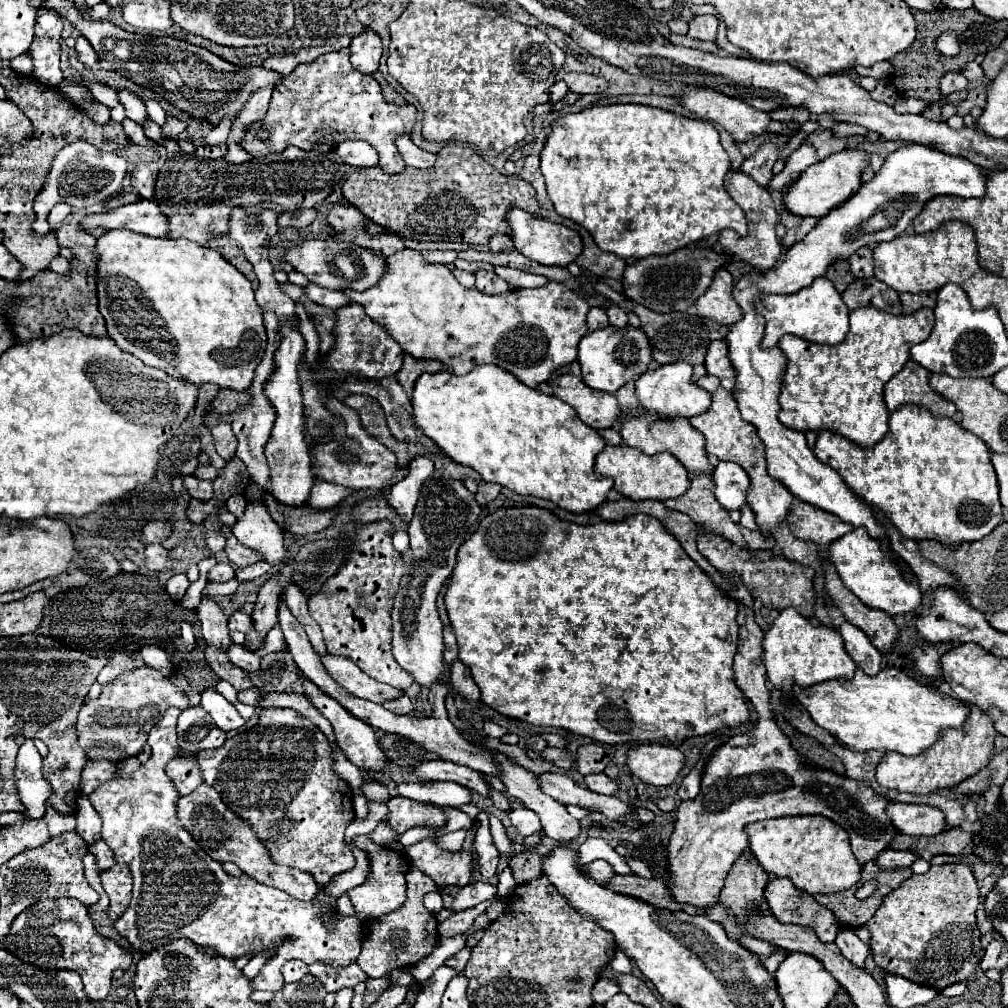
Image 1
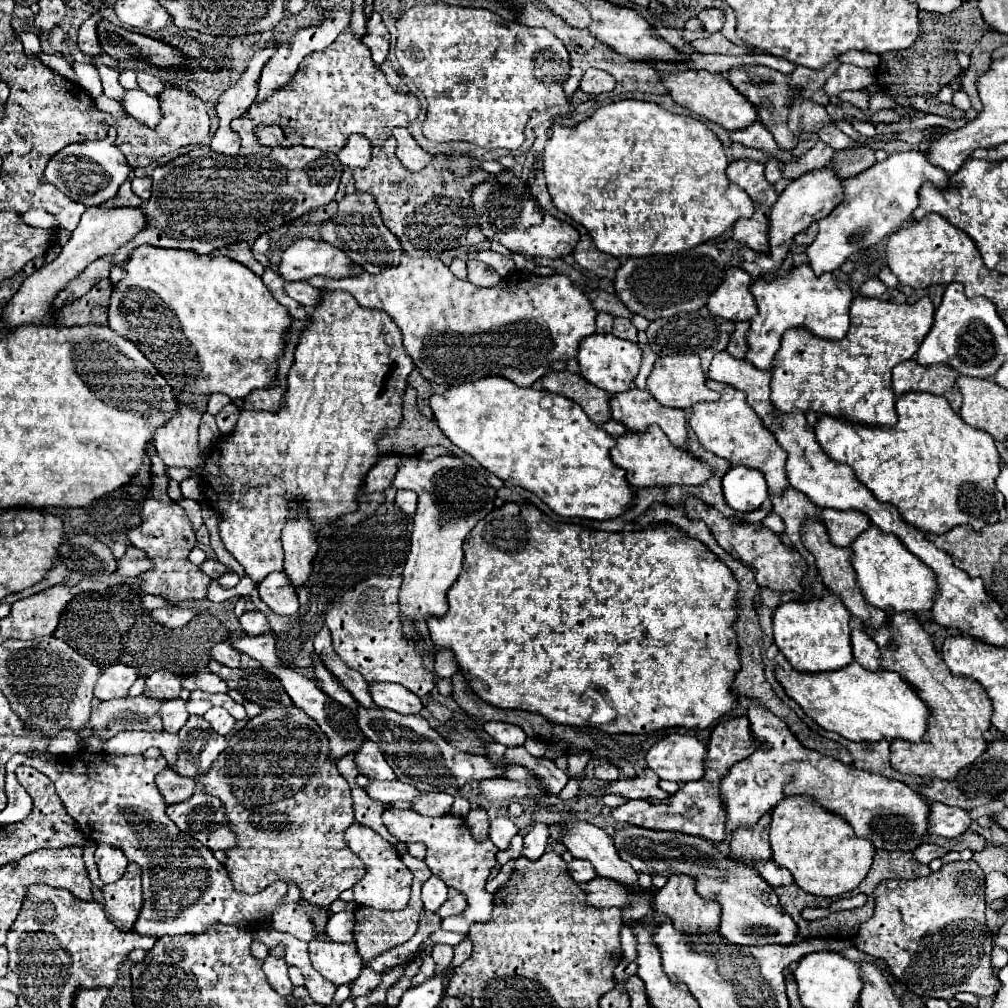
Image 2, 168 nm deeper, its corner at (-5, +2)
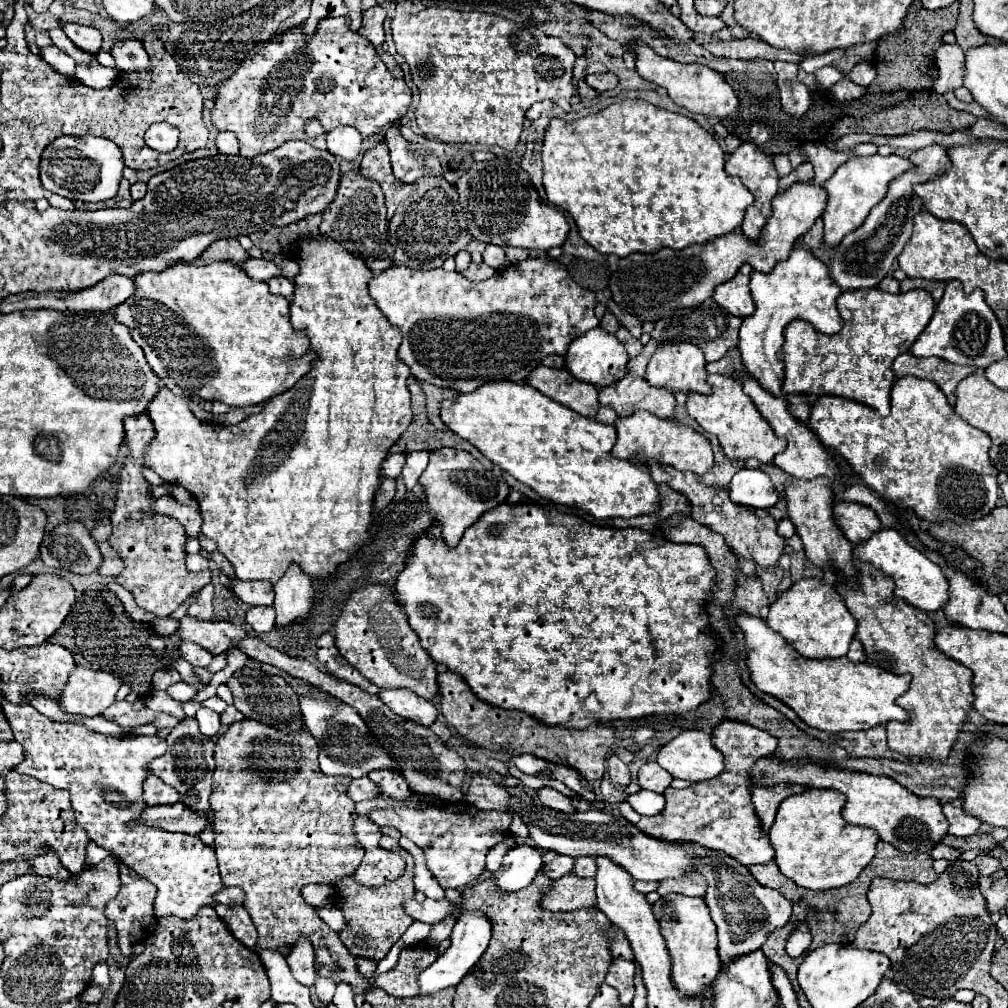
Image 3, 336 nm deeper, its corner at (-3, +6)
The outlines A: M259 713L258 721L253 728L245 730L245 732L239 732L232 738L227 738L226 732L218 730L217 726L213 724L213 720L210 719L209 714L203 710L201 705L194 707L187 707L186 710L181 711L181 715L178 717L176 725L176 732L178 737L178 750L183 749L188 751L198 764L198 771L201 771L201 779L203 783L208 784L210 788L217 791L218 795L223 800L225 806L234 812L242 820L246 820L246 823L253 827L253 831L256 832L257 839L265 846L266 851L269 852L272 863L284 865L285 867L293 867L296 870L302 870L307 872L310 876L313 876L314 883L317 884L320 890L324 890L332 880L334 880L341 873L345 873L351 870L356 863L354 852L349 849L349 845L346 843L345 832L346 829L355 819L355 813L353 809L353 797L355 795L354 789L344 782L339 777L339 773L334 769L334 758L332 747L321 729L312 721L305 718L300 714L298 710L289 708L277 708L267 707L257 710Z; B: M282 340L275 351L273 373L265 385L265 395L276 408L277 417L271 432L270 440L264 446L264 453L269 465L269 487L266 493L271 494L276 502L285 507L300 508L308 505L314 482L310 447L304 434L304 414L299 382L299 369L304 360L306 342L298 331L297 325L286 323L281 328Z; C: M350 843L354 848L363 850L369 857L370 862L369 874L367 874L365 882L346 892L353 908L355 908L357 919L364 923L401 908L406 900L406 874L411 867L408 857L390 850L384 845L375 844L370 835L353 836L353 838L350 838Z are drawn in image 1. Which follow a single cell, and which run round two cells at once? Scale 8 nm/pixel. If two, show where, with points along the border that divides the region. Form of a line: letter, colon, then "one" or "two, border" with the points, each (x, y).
A: two, border (227, 738), (218, 747), (196, 750), (191, 754)
B: one
C: one

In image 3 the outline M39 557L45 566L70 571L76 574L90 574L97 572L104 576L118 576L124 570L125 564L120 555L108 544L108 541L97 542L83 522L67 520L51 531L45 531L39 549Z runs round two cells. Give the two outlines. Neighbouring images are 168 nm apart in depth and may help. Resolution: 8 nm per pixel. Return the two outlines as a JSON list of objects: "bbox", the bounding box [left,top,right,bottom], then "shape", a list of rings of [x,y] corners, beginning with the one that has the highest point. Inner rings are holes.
[{"bbox":[39,520,103,574],"shape":[[[67,520],[51,531],[45,531],[39,549],[45,566],[76,574],[97,572],[103,556],[83,522]]]},{"bbox":[97,541,125,576],"shape":[[[108,541],[97,542],[97,546],[103,556],[103,562],[100,564],[97,573],[104,574],[104,576],[118,576],[125,567],[120,555],[110,547]]]}]

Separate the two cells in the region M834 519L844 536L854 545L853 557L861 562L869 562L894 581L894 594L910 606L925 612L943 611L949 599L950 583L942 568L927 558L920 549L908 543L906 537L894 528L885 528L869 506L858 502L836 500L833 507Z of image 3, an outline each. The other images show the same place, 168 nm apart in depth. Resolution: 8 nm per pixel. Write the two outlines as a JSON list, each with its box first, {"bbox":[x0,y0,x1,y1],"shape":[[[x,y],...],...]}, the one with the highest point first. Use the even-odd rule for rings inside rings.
[{"bbox":[833,500,883,546],"shape":[[[836,500],[833,511],[838,527],[854,546],[866,542],[883,527],[874,510],[858,502]]]},{"bbox":[853,527,950,612],"shape":[[[882,527],[866,542],[855,545],[853,557],[864,563],[869,562],[894,581],[895,597],[901,598],[910,606],[915,606],[925,612],[936,612],[943,611],[948,603],[950,583],[942,568],[920,552],[920,549],[914,548],[912,544],[908,543],[906,537],[894,528]]]}]

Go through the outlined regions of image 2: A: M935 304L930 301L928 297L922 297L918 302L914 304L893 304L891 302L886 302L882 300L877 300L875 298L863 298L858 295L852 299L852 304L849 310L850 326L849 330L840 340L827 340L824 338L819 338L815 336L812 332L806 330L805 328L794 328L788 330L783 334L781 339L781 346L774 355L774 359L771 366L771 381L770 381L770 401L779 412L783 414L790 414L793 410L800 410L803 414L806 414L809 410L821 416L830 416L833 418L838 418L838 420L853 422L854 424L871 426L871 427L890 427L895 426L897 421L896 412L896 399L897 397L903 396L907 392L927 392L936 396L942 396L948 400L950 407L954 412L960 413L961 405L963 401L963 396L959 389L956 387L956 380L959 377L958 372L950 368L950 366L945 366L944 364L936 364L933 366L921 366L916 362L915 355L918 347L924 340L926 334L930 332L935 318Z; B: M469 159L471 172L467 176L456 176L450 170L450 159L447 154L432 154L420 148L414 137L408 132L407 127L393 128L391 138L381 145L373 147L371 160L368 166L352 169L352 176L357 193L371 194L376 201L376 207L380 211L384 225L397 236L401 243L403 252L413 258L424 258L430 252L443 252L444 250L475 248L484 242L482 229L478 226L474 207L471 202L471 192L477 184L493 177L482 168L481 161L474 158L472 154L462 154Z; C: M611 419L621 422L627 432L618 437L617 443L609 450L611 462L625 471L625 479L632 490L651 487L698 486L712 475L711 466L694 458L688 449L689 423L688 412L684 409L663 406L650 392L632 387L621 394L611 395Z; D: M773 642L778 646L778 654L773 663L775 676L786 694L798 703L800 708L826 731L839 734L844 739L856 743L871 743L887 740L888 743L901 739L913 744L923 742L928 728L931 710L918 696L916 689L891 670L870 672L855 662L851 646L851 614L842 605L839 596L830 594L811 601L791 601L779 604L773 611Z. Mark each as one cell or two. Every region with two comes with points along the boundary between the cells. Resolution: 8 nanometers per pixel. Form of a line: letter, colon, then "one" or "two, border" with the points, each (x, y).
A: two, border (913, 358), (901, 361), (891, 370), (891, 388), (896, 397)
B: two, border (391, 136), (396, 143), (395, 157), (411, 171), (423, 168), (433, 157)
C: two, border (627, 431), (642, 432), (655, 424), (677, 447), (686, 450)
D: two, border (781, 652), (796, 669), (806, 673), (838, 669), (854, 661)

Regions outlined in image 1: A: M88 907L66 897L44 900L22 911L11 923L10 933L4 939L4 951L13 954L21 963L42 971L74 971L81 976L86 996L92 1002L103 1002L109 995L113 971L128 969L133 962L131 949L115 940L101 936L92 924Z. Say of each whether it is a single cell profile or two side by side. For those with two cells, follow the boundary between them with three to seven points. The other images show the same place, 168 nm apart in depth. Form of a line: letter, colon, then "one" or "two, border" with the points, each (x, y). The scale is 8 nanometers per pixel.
A: one

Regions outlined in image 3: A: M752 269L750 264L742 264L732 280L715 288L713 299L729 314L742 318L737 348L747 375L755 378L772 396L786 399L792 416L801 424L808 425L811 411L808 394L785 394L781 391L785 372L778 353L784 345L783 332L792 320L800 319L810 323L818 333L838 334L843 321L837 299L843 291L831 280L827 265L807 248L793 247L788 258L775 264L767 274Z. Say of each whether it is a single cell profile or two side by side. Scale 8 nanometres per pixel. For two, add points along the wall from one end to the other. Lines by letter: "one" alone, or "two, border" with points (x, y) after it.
A: two, border (753, 270), (749, 274), (749, 290), (754, 309), (750, 315), (746, 315), (742, 319)

